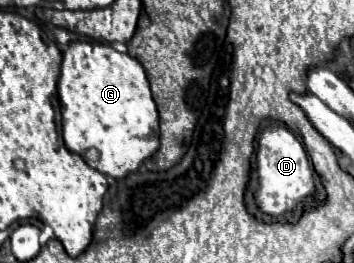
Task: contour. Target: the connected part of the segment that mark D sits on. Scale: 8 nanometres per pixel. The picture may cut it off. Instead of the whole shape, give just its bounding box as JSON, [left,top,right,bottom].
[256,126,314,218]

